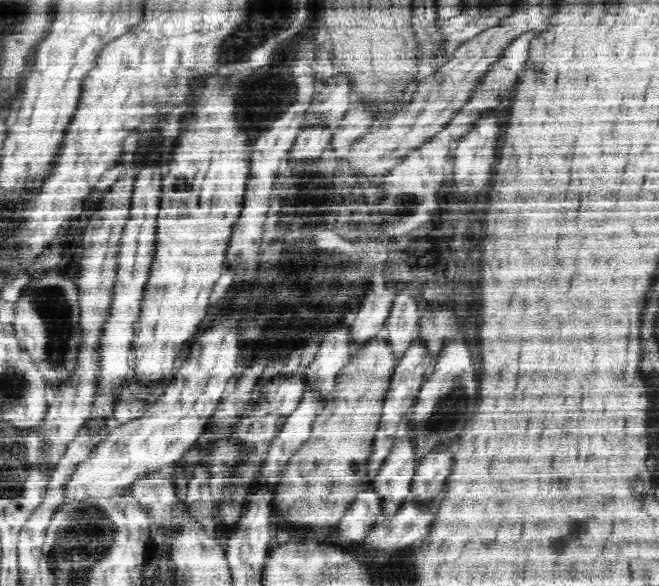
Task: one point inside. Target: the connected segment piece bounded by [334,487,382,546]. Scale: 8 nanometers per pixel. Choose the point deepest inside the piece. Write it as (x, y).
(365, 512)

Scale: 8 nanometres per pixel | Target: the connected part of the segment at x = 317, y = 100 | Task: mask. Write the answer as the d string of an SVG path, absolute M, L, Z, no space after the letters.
M342 80L340 84L328 84L324 88L316 88L318 92L312 96L306 112L304 112L304 120L302 120L302 132L308 128L324 128L330 124L336 124L336 120L340 120L344 116L344 112L348 110L350 98L348 94L348 86Z

